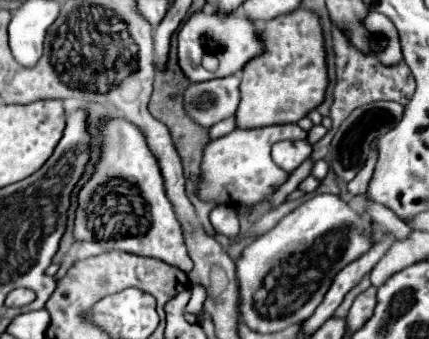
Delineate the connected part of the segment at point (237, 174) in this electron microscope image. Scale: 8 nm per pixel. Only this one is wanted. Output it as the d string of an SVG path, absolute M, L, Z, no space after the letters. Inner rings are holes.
M280 124L280 126L266 126L256 130L234 130L218 140L212 140L206 146L202 164L200 164L200 182L196 184L196 196L204 202L214 204L230 204L230 200L242 200L242 204L250 206L252 192L270 192L286 182L288 174L278 168L270 158L270 148L274 142L280 140L302 140L306 132L296 124Z

